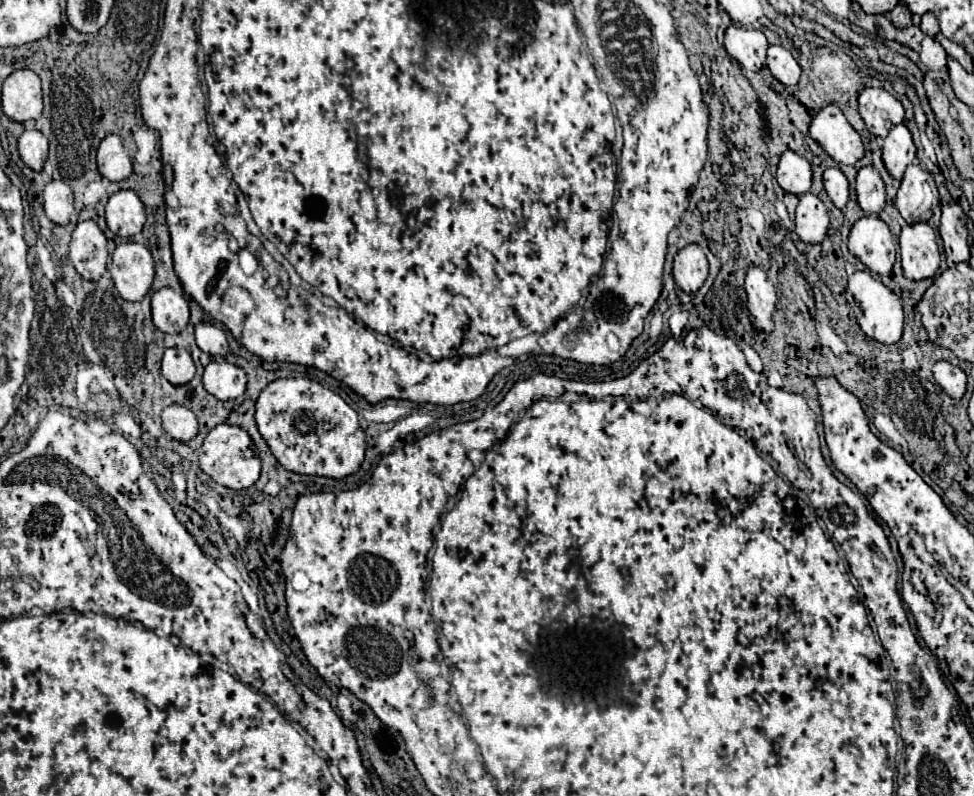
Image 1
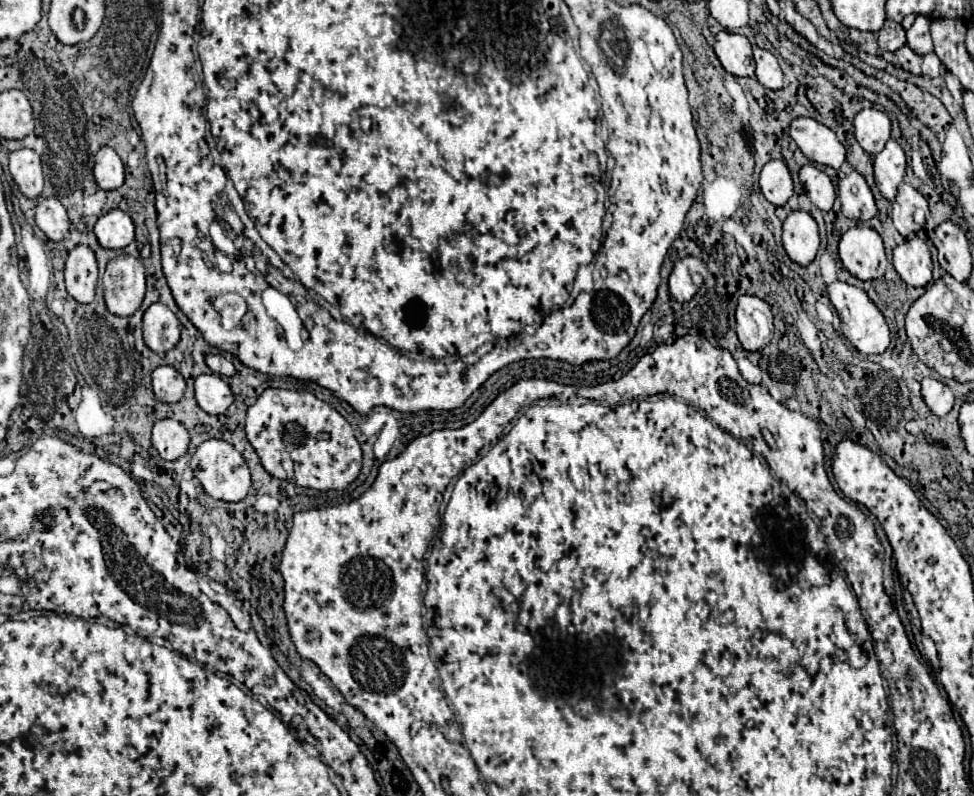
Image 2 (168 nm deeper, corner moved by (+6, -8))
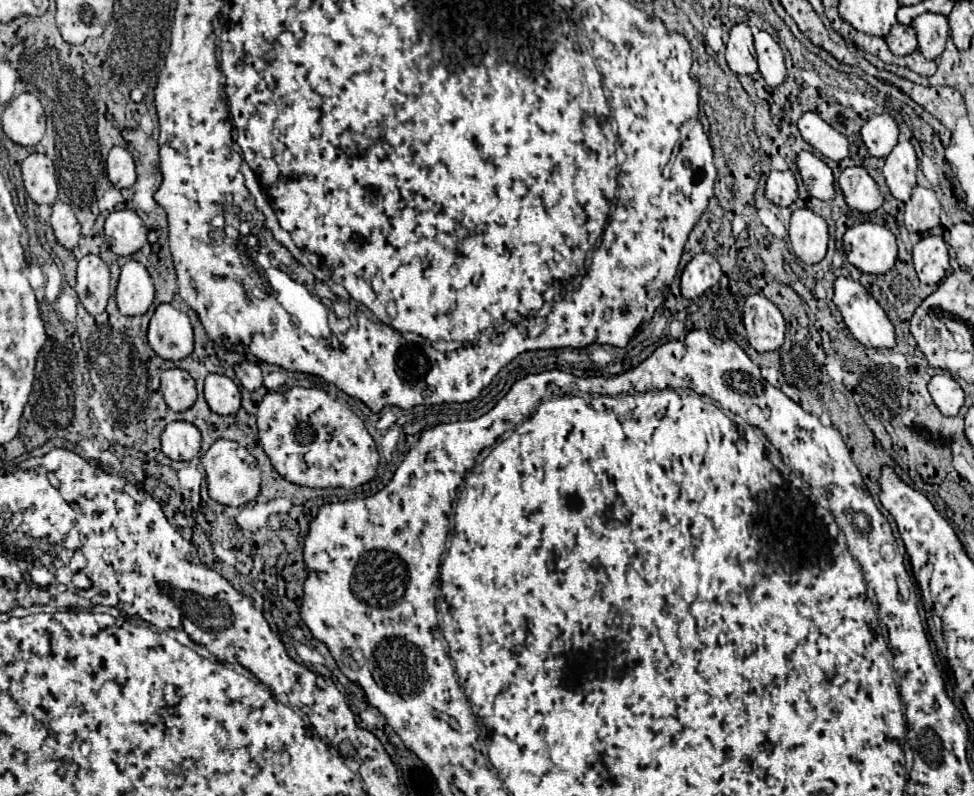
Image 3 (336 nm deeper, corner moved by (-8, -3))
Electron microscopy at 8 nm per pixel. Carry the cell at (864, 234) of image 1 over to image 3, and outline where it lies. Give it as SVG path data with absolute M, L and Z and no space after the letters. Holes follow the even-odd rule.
M873 222L853 224L843 234L843 250L849 264L867 274L885 274L897 260L895 236Z

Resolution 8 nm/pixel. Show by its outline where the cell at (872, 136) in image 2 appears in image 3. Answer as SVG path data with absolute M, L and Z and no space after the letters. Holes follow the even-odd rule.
M889 114L873 116L861 128L861 140L867 146L869 154L875 158L885 158L897 144L899 128Z

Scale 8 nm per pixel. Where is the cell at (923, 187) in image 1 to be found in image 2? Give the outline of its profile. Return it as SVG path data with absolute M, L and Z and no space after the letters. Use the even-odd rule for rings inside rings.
M903 181L893 201L893 215L891 215L897 231L903 237L917 233L925 225L927 213L929 213L929 207L925 197L909 181Z

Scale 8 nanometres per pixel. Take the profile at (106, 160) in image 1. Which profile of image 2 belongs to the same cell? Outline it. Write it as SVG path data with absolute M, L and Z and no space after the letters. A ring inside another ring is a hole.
M101 147L99 153L95 155L95 165L93 165L95 181L101 189L113 191L123 185L123 161L111 147Z

